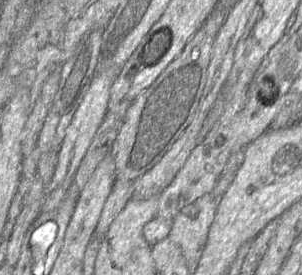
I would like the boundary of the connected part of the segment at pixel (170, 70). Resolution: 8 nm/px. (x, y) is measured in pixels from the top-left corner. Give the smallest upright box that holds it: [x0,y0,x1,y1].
[94,26,216,239]

